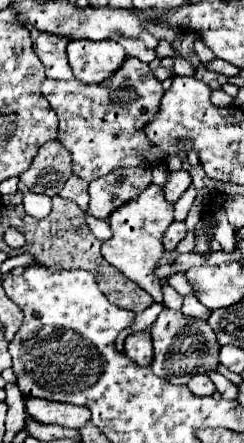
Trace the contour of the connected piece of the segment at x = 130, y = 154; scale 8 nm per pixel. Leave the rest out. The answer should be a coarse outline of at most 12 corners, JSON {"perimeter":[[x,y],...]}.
{"perimeter":[[128,58],[108,84],[44,80],[74,174],[160,166],[162,84]]}

